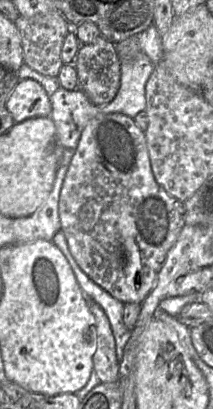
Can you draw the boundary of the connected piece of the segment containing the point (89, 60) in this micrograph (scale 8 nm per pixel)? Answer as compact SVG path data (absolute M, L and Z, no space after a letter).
M103 36L92 43L81 44L73 62L78 88L96 106L110 103L119 91L121 62L115 44Z

